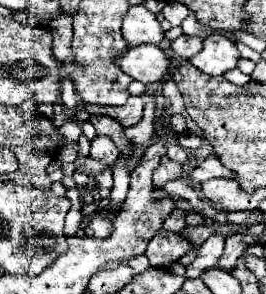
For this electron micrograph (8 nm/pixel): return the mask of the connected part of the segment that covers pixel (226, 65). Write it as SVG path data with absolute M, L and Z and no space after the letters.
M211 34L203 40L203 50L191 58L191 64L209 76L221 76L225 70L235 68L237 60L239 52L229 38Z

